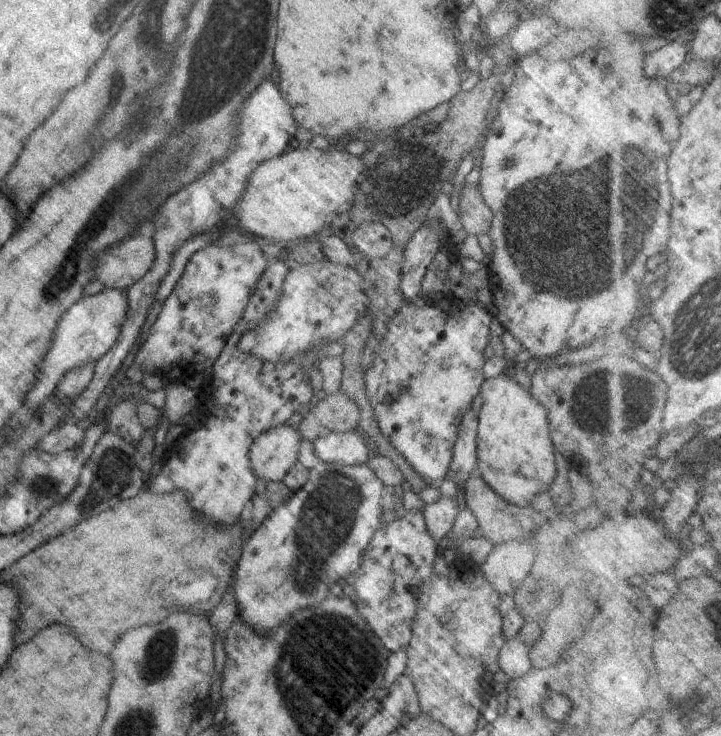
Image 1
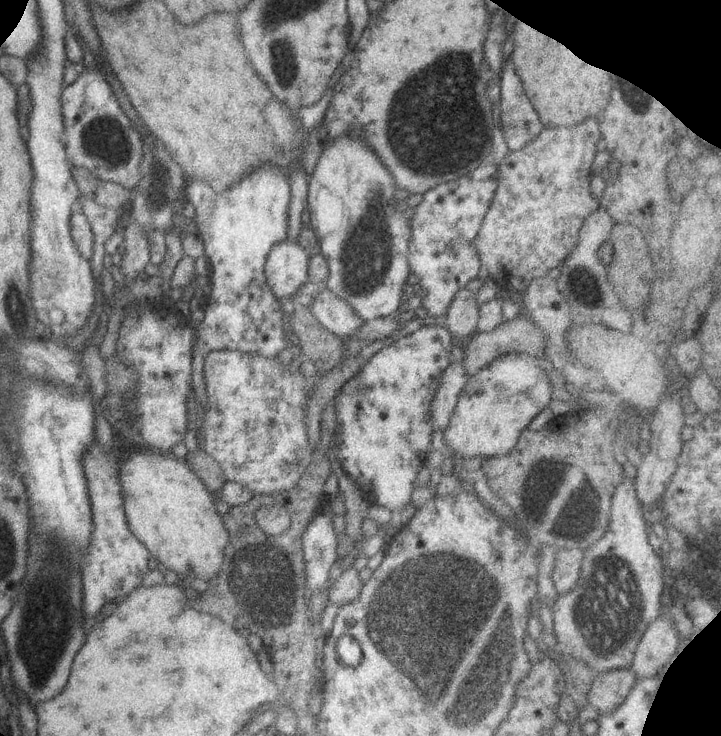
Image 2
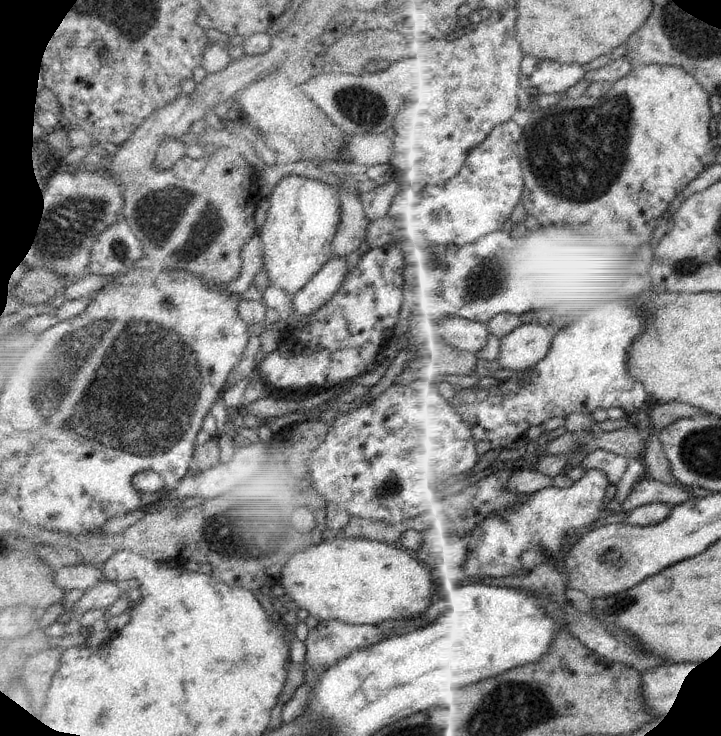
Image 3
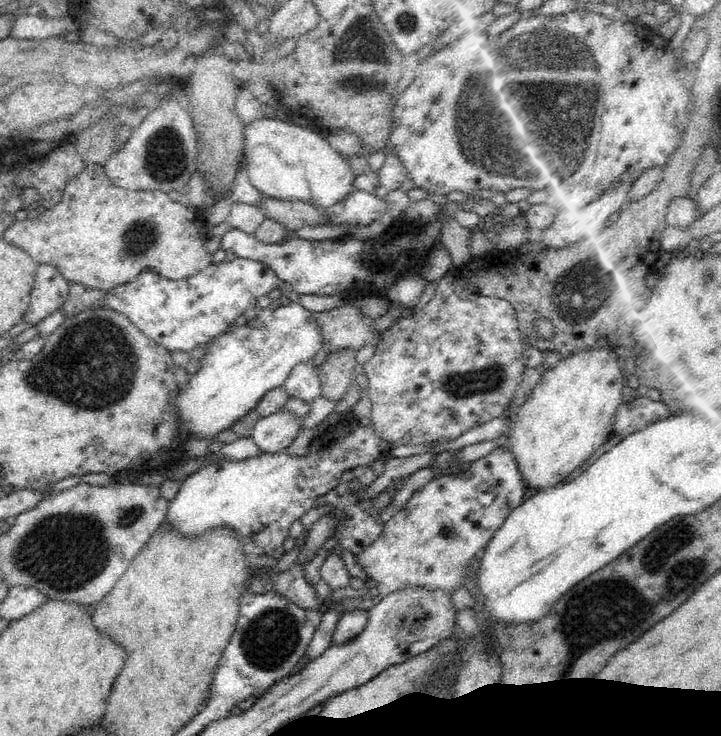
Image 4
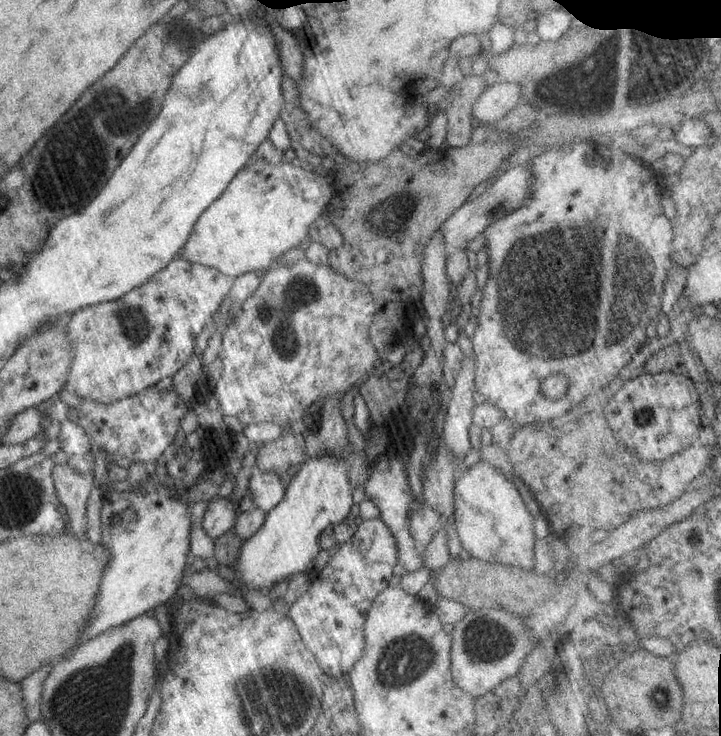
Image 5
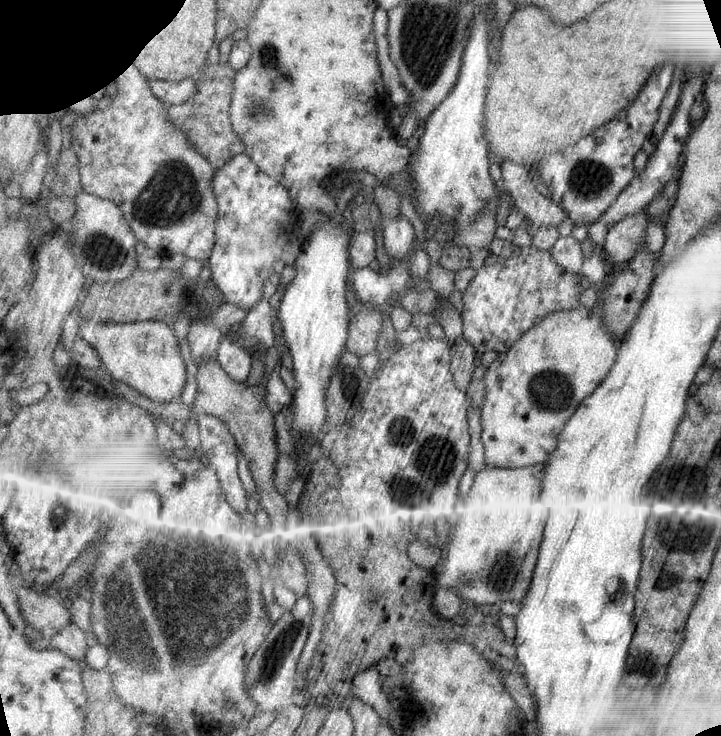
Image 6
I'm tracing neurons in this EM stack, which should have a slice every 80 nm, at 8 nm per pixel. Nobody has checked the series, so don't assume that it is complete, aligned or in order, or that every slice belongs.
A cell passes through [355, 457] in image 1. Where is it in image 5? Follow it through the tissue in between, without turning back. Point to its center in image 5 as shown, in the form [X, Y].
[266, 490]

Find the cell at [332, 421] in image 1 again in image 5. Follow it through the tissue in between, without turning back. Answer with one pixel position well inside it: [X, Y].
[285, 454]

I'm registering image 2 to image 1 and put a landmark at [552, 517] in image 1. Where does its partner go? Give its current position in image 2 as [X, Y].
[563, 365]

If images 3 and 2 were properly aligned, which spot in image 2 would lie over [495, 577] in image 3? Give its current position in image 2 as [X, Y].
[95, 389]

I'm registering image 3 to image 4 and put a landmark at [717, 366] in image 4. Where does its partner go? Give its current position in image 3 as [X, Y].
[234, 677]

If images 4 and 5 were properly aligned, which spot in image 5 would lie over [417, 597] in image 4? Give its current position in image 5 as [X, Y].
[69, 356]

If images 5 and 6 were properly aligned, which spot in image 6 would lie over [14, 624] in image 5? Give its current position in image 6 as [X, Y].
[536, 66]

